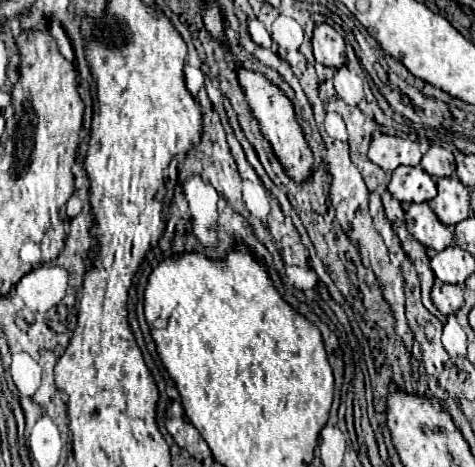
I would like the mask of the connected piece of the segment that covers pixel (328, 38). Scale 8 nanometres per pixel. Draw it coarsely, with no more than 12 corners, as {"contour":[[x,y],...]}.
{"contour":[[332,26],[314,28],[316,62],[340,68],[346,62],[344,38]]}

